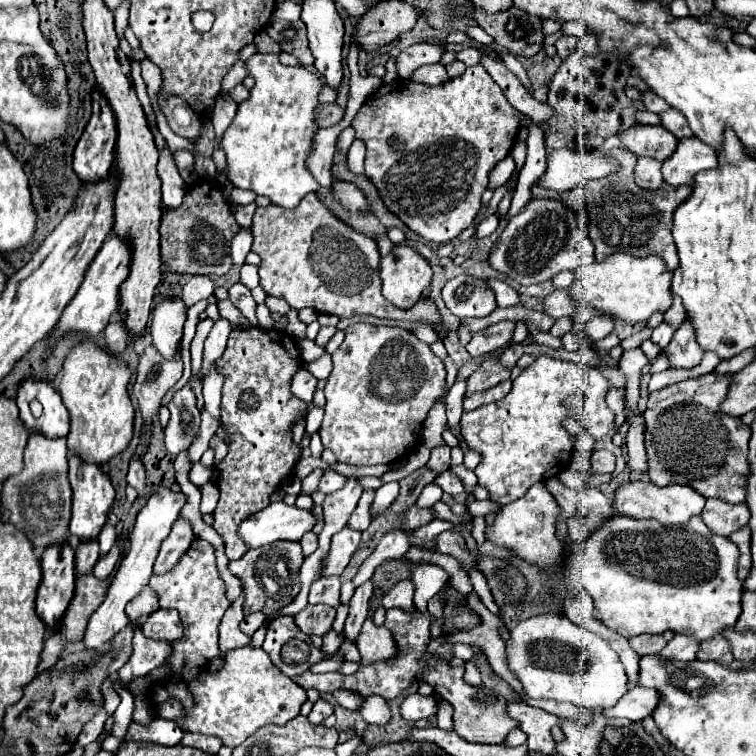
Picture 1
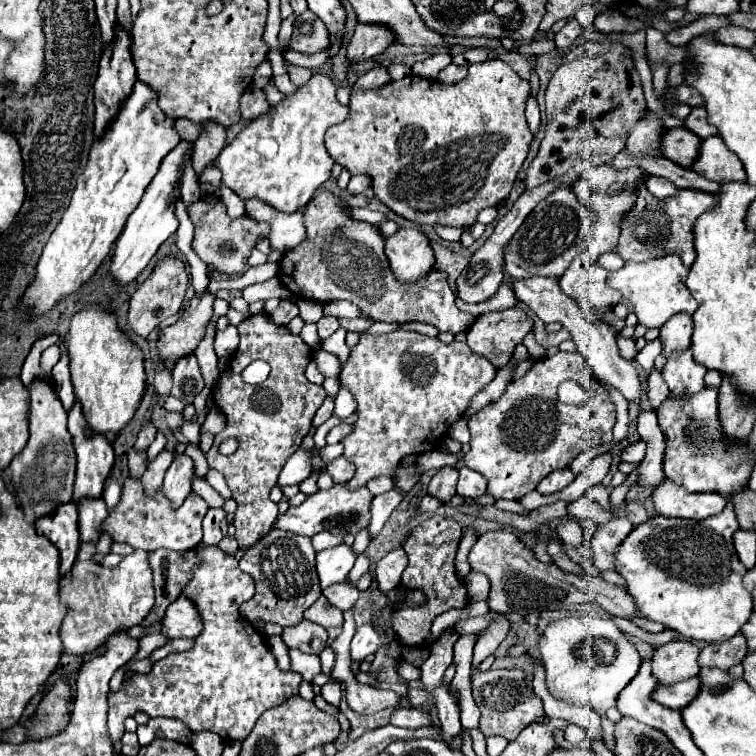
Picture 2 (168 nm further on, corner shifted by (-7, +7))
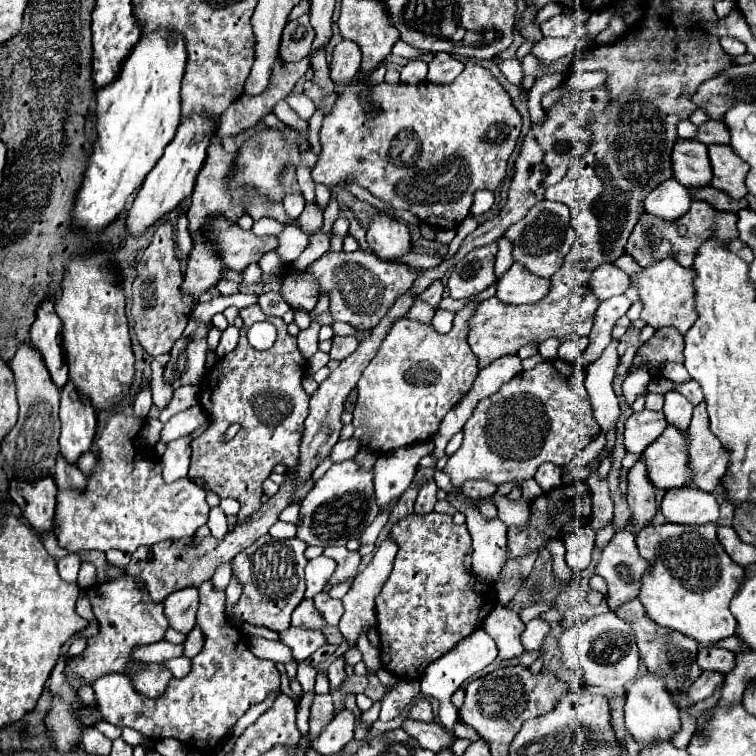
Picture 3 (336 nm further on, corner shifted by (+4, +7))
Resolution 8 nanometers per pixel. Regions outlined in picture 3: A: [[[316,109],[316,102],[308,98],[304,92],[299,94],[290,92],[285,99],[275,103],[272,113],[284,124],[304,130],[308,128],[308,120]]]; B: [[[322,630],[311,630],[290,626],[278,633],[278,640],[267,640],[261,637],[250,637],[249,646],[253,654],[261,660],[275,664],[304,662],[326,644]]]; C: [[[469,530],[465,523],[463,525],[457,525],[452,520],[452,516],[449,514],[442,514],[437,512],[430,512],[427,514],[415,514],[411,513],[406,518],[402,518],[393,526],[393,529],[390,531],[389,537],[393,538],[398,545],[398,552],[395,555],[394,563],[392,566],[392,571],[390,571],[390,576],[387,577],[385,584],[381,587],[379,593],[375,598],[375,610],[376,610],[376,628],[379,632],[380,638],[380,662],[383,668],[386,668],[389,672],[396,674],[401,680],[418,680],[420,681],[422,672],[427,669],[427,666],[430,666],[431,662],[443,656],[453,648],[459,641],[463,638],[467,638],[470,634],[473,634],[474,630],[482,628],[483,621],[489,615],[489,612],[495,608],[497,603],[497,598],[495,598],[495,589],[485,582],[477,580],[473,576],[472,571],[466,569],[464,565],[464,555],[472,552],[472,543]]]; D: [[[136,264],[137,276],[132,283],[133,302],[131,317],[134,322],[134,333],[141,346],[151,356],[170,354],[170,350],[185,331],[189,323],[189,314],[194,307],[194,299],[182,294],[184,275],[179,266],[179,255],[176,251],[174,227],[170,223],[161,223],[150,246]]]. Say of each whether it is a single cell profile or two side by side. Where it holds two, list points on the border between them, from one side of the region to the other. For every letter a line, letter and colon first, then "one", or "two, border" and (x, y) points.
A: two, border (285, 99), (288, 105), (307, 122)
B: two, border (278, 640), (282, 641), (289, 648), (295, 661)
C: one
D: one

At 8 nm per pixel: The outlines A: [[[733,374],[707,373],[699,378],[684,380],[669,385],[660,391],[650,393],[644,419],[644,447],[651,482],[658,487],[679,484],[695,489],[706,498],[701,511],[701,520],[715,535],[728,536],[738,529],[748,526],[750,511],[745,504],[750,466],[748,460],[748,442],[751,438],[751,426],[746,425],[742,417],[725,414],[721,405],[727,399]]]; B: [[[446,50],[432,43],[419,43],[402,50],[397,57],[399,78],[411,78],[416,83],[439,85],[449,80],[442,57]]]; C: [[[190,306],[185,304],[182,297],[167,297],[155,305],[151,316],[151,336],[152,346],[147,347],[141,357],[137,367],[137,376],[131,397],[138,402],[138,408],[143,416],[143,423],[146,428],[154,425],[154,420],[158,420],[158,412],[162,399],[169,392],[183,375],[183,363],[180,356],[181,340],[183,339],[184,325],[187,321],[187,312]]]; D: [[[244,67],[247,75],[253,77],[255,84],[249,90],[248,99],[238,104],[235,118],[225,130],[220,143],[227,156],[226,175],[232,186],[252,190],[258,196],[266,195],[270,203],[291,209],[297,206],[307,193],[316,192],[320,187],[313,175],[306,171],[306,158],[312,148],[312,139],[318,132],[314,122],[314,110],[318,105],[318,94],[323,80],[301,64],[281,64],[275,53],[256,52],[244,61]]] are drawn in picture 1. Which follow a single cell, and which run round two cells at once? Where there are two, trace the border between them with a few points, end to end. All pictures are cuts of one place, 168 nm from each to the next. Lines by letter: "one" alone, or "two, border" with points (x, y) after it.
A: two, border (706, 498), (716, 497), (731, 503), (744, 502)
B: two, border (441, 63), (419, 66), (410, 74), (410, 77)
C: two, border (151, 346), (165, 359), (173, 359), (179, 352)
D: one

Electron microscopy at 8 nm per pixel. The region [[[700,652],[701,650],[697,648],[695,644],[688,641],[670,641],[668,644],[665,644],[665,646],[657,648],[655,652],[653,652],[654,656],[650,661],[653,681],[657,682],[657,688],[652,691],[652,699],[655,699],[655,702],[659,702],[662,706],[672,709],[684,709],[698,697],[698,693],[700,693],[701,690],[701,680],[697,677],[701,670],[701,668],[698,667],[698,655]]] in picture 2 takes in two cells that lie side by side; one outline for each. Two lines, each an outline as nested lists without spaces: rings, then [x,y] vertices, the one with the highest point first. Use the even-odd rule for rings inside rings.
[[[670,641],[657,648],[651,658],[653,681],[657,687],[676,685],[688,678],[695,678],[701,668],[698,667],[698,655],[701,650],[688,641]]]
[[[688,678],[688,680],[684,680],[683,682],[677,682],[676,685],[655,688],[652,691],[652,699],[668,708],[684,709],[698,697],[700,690],[700,678]]]

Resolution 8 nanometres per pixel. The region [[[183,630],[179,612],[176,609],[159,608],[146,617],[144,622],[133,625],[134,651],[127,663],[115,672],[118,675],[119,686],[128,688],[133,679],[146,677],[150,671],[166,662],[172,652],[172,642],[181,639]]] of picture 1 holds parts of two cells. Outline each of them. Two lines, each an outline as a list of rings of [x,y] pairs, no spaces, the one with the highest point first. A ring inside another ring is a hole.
[[[159,608],[146,617],[140,625],[140,631],[145,637],[166,642],[176,642],[181,639],[184,630],[176,609]]]
[[[140,624],[133,625],[132,644],[134,651],[127,663],[125,663],[125,665],[123,665],[119,671],[115,672],[116,675],[118,675],[118,684],[120,687],[128,688],[128,685],[132,683],[133,679],[137,679],[137,677],[146,677],[150,671],[166,662],[171,655],[172,642],[158,641],[147,638],[145,635],[143,635],[140,629]]]

